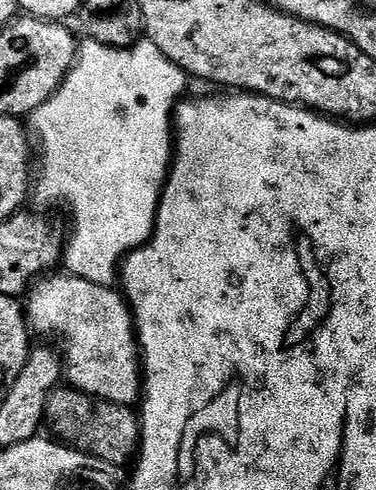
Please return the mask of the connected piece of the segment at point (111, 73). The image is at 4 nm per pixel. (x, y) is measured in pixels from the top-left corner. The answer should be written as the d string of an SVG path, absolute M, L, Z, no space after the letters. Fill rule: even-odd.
M147 37L133 44L131 47L108 47L102 43L85 41L80 44L77 58L73 68L69 70L69 75L60 89L56 91L47 102L34 111L31 116L31 131L41 142L41 176L36 176L35 191L41 194L41 199L45 203L62 203L69 207L69 215L73 218L73 231L68 232L67 242L63 252L63 267L66 272L83 281L97 279L109 279L116 284L119 279L119 268L126 255L130 251L137 250L143 244L149 242L153 235L153 224L157 222L157 207L161 204L161 192L165 190L165 180L169 177L171 160L175 155L175 108L182 102L181 94L185 91L187 76L180 67L174 63Z

